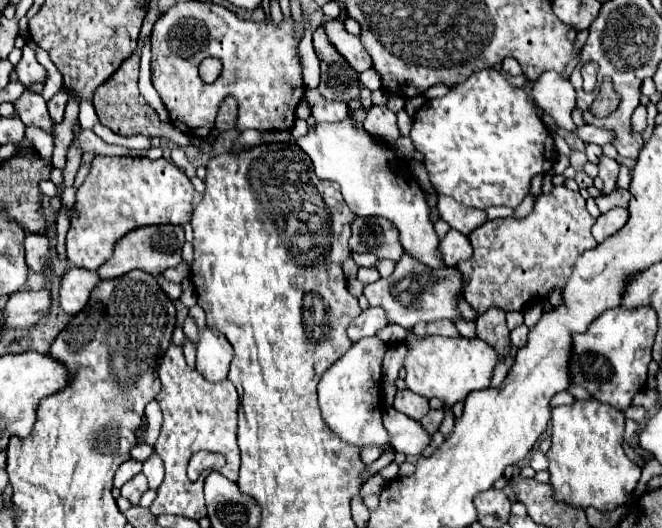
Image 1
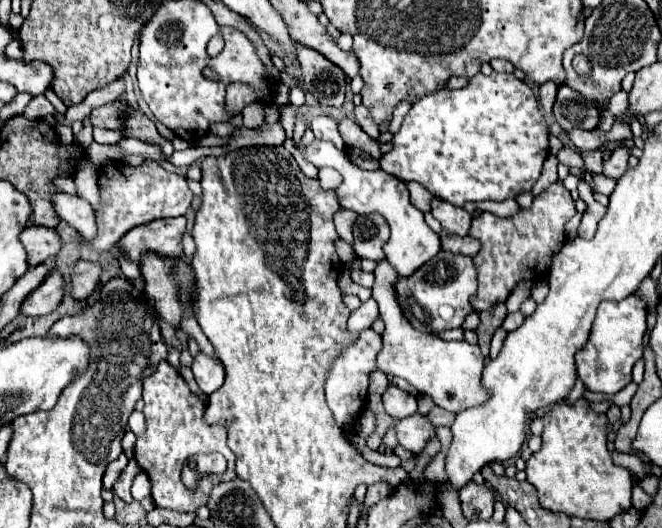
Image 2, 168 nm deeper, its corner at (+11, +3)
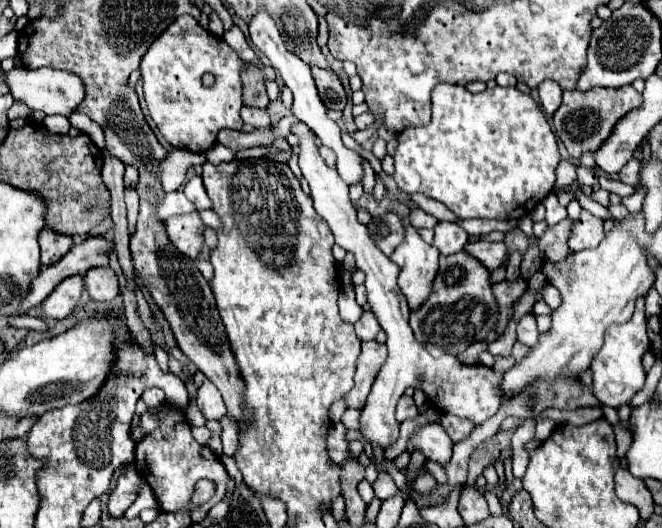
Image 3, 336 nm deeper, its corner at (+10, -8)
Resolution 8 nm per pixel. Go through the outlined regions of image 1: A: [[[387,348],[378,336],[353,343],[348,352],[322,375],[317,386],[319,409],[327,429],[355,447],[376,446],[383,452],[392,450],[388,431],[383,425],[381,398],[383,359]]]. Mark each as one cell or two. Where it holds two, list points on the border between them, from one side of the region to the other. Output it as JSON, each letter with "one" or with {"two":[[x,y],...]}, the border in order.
{"A":"one"}

